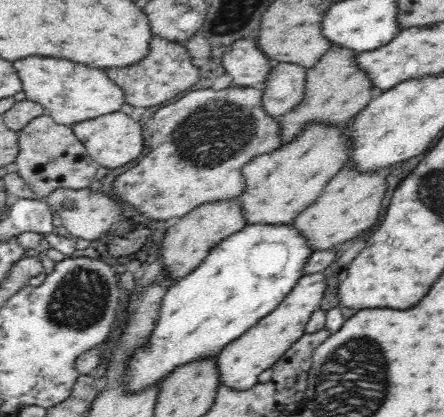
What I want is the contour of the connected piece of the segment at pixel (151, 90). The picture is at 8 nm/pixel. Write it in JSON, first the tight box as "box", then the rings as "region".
{"box":[107,35,201,107],"region":[[[153,35],[150,45],[151,53],[143,61],[131,67],[107,69],[107,75],[124,91],[126,103],[133,107],[153,107],[173,100],[175,95],[185,93],[201,77],[200,69],[193,65],[193,57],[183,44]]]}

